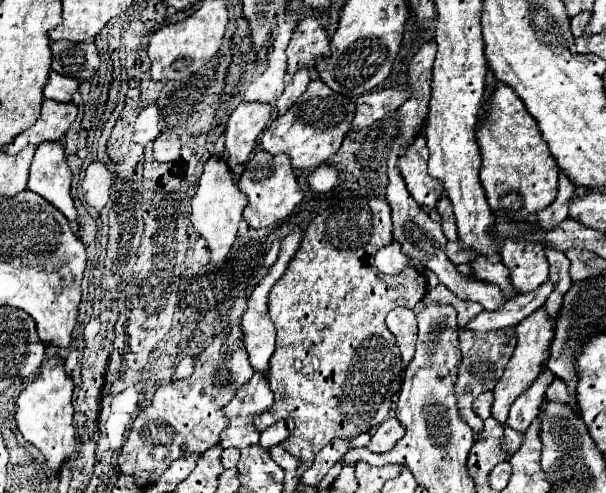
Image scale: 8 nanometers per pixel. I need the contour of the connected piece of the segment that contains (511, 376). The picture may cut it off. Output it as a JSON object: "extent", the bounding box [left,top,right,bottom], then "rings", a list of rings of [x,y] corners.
{"extent":[493,309,555,423],"rings":[[[537,309],[535,313],[531,313],[531,317],[523,319],[523,321],[517,325],[517,347],[515,347],[515,353],[513,353],[513,357],[509,359],[503,377],[499,379],[499,383],[497,383],[495,389],[493,389],[493,395],[495,395],[495,401],[493,401],[493,417],[495,417],[499,423],[505,423],[505,421],[507,421],[507,413],[509,413],[511,403],[513,403],[513,401],[535,381],[535,377],[539,375],[543,361],[549,357],[549,345],[551,345],[551,339],[553,339],[553,327],[555,327],[555,319],[549,319],[547,313],[545,313],[545,309]]]}

